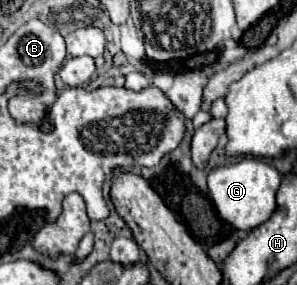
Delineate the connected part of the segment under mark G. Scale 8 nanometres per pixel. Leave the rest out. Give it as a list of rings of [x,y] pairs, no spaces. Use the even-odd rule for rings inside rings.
[[[245,158],[239,160],[237,164],[217,168],[209,174],[207,182],[209,182],[207,186],[209,186],[211,200],[219,216],[237,230],[253,230],[265,220],[269,220],[269,216],[277,210],[275,194],[281,184],[281,174],[263,160]]]

